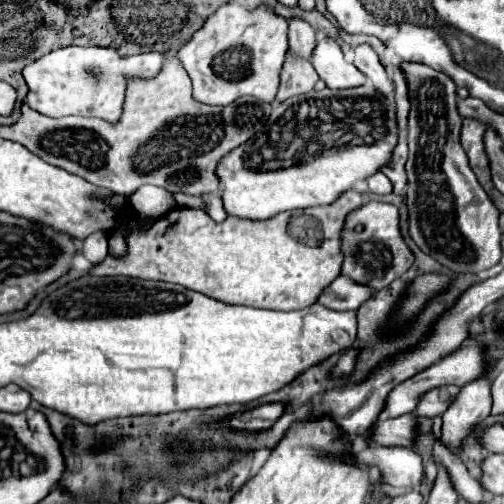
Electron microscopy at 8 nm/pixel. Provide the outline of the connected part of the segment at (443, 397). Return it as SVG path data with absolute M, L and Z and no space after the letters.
M458 386L432 388L430 392L426 392L426 394L420 396L418 406L416 406L416 414L428 416L428 418L434 418L434 416L442 414L450 406L450 400L458 394L458 390L460 390Z

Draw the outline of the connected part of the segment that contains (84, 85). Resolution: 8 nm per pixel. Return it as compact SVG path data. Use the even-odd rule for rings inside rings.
M68 46L54 50L24 68L24 80L30 88L26 102L40 114L60 118L68 114L102 118L110 124L118 122L124 110L126 84L132 78L154 78L160 72L162 56L158 52L122 58L114 48Z

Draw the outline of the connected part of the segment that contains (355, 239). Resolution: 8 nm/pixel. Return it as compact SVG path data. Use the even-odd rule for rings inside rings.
M366 202L356 210L352 210L346 216L340 240L342 240L342 254L344 254L341 274L354 280L356 284L368 286L374 292L386 288L390 280L400 278L414 262L414 256L406 246L398 228L398 208L392 204ZM384 276L390 276L390 280L384 280Z

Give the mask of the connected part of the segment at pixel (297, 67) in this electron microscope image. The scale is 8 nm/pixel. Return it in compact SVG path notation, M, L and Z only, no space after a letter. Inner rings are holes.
M288 54L286 62L284 62L284 68L282 68L282 74L280 74L276 104L284 102L286 98L310 92L318 80L319 76L310 62Z

